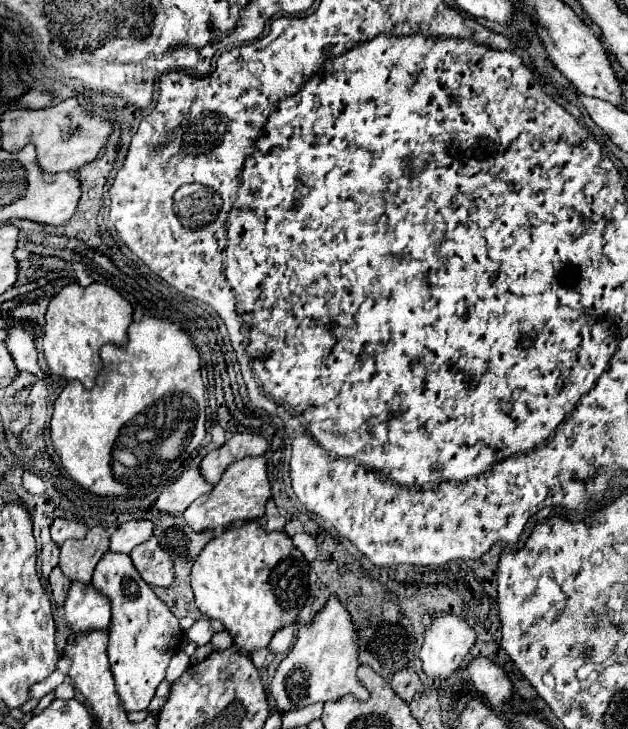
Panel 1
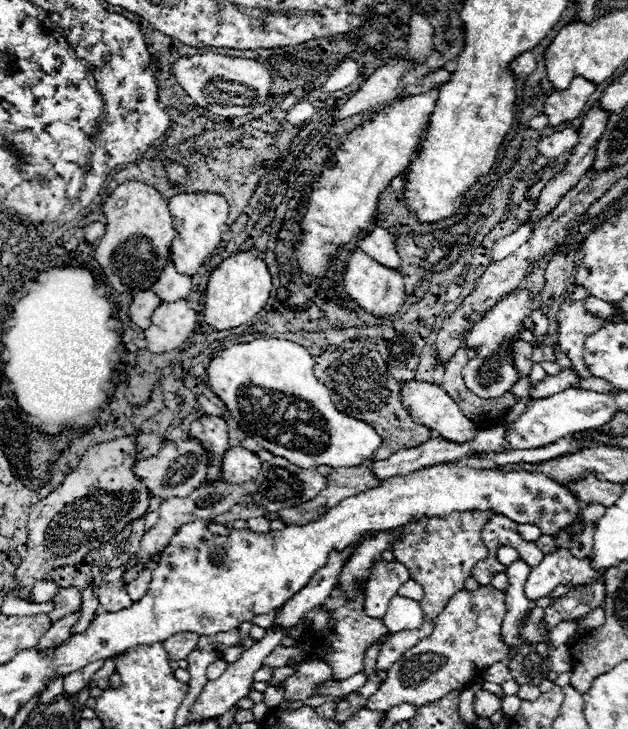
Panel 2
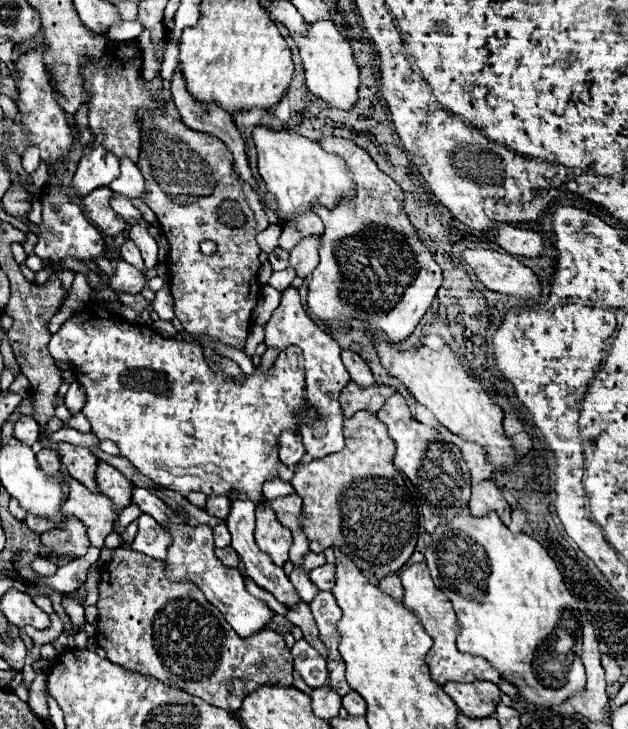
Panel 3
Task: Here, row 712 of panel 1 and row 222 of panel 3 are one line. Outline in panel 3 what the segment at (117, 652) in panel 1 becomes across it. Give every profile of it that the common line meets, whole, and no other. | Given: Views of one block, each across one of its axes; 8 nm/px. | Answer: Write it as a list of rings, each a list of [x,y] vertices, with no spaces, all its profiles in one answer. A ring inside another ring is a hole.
[[[116,196],[112,200],[112,209],[122,216],[128,224],[131,219],[142,218],[141,212],[130,204],[130,200],[126,196]]]

